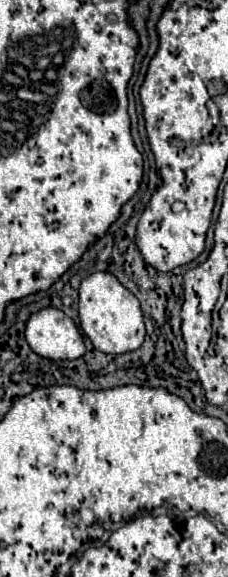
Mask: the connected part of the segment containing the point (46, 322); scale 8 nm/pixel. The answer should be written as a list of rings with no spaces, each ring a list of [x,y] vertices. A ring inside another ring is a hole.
[[[42,308],[30,314],[24,336],[42,358],[74,360],[86,352],[76,324],[58,308]]]

